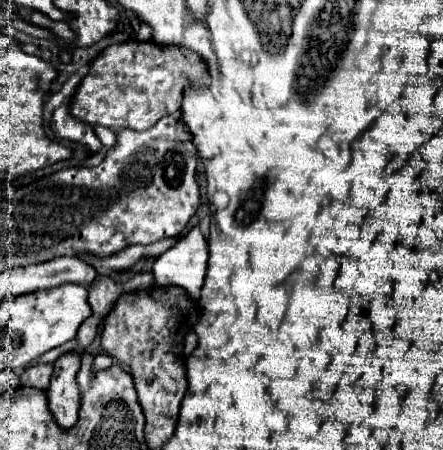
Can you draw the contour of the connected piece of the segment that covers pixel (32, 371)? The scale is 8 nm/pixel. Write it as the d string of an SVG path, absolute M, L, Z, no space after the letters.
M34 364L20 374L20 386L32 386L38 390L46 390L52 376L52 364Z

